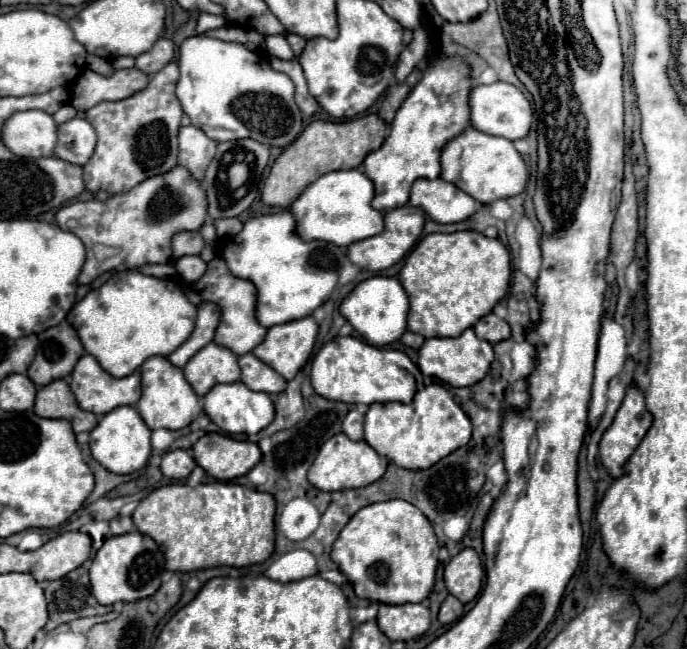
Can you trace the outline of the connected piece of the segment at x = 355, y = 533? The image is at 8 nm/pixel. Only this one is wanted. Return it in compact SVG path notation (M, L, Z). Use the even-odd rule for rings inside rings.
M405 500L375 502L361 508L341 530L331 560L349 578L359 598L379 604L421 602L435 584L439 544L431 522Z

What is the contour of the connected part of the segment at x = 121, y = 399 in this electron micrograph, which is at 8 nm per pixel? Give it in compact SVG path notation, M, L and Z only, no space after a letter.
M85 354L77 362L77 366L75 366L75 370L73 370L71 378L69 378L69 386L71 386L71 390L73 390L73 394L75 394L77 402L79 402L79 406L83 410L87 410L87 412L97 414L97 416L103 416L103 414L107 414L113 408L123 406L123 404L135 406L139 402L139 398L141 398L141 374L139 372L133 372L131 376L125 376L125 378L113 378L89 354Z

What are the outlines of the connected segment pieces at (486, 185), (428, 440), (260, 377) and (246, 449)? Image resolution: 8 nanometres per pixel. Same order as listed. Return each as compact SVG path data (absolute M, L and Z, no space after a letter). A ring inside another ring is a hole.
M467 128L461 136L453 138L441 154L441 178L459 186L481 204L491 204L501 198L511 198L523 192L527 184L527 166L513 142L501 136L489 136L475 128Z
M431 384L415 394L409 404L383 402L371 404L365 414L365 440L399 468L425 470L437 464L453 450L465 446L471 438L471 422L467 414L455 404L453 396L441 386Z
M251 352L239 356L239 366L241 366L241 382L251 390L279 394L287 388L285 378L279 376L275 370L271 370L271 366L267 366L265 362L255 358Z
M205 434L191 448L199 466L215 480L233 480L245 476L259 460L261 450L253 442L239 442L223 434Z

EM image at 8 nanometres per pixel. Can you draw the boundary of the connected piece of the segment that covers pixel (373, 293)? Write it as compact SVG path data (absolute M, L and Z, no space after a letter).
M373 276L363 280L341 304L341 314L351 322L351 326L363 336L363 340L371 342L371 346L387 346L403 336L407 330L407 310L409 298L397 278Z

